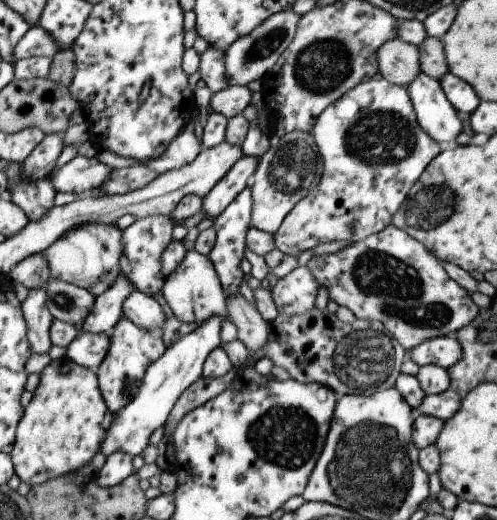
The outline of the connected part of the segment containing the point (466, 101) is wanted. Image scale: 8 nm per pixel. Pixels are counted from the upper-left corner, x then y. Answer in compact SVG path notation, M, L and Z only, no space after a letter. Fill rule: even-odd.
M444 73L438 82L456 112L470 114L480 104L479 98L472 88L452 73Z

